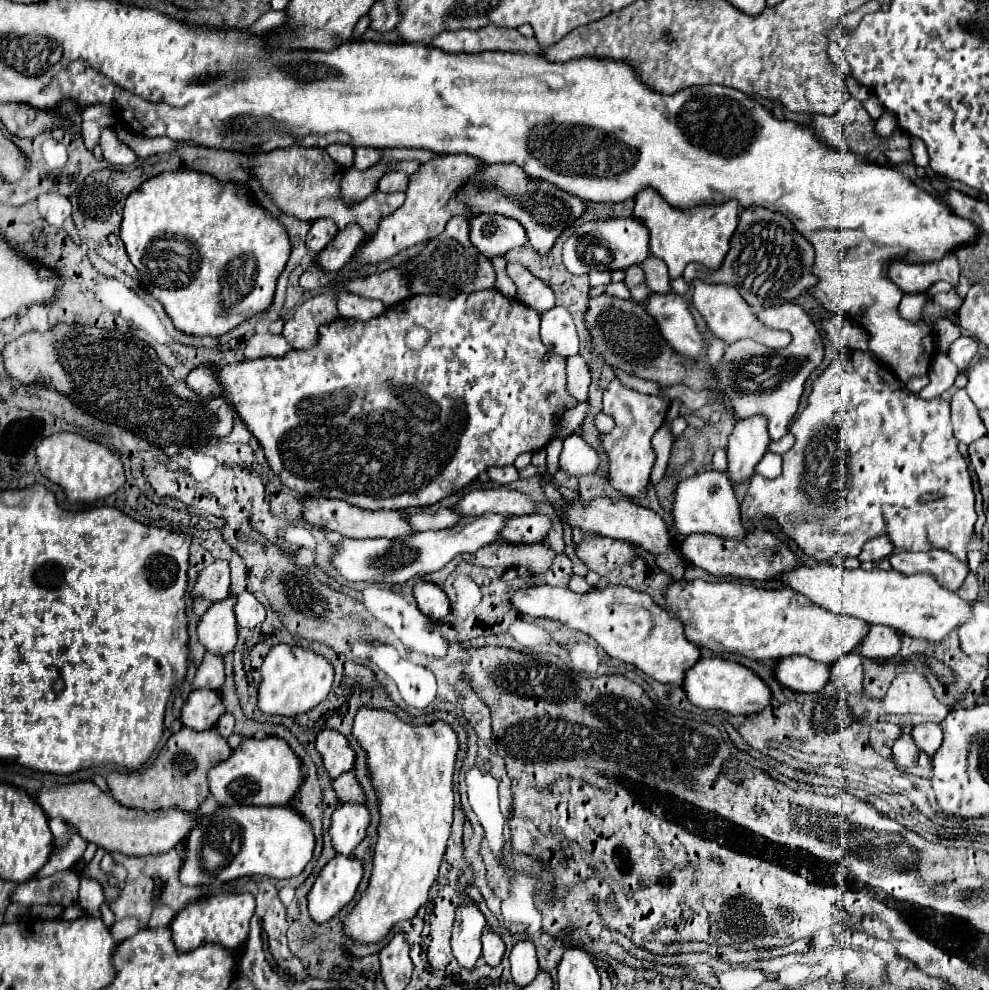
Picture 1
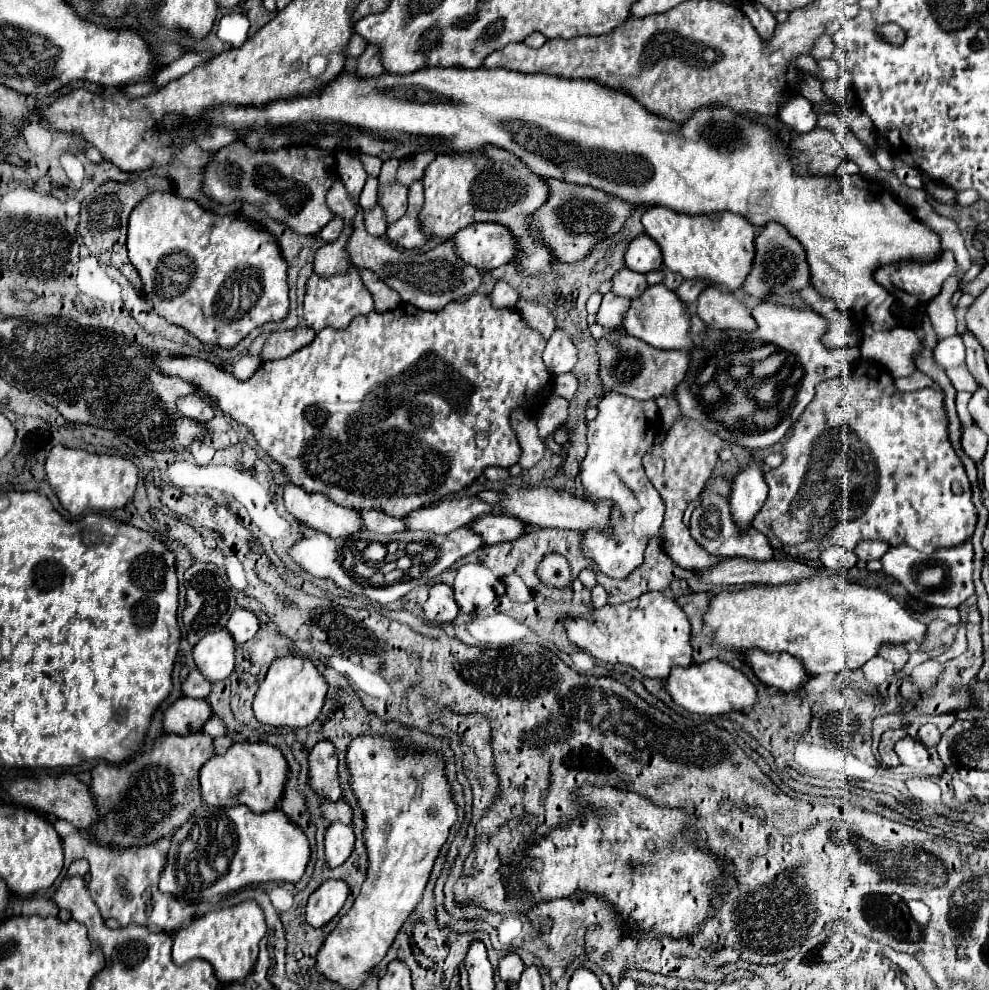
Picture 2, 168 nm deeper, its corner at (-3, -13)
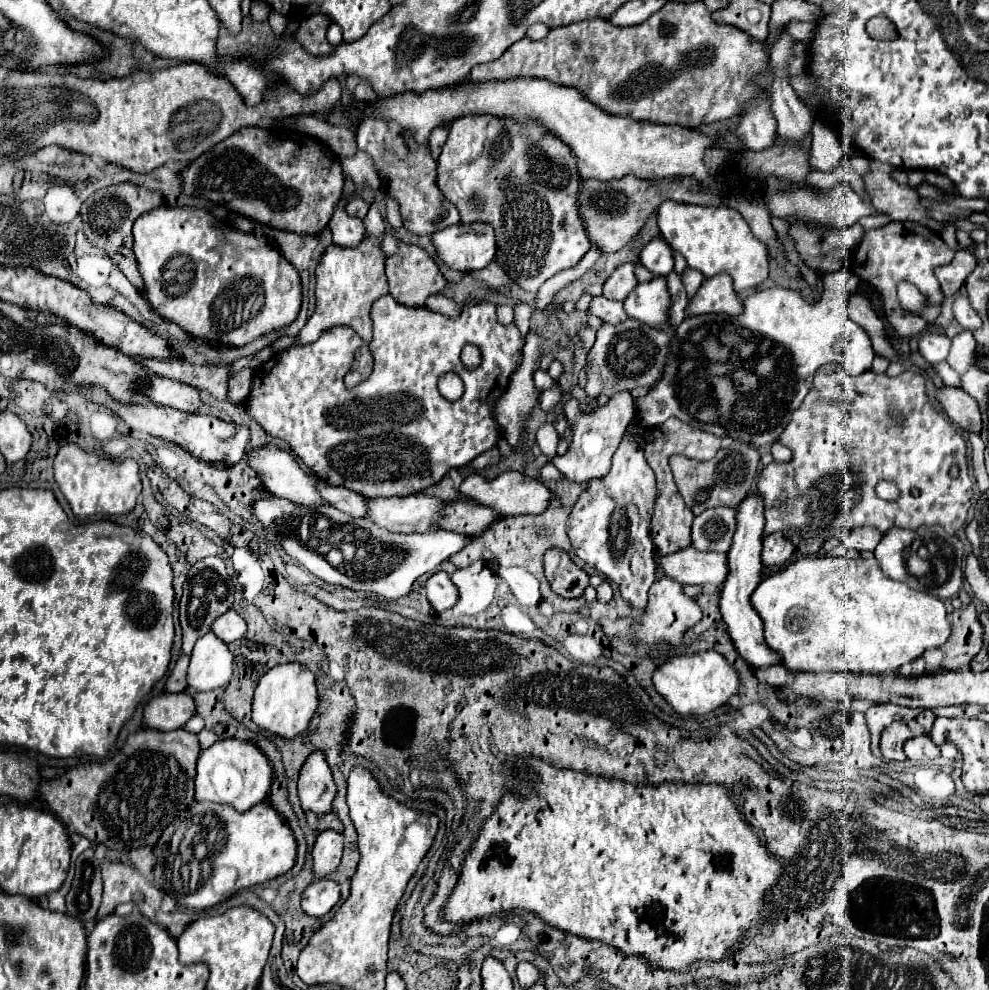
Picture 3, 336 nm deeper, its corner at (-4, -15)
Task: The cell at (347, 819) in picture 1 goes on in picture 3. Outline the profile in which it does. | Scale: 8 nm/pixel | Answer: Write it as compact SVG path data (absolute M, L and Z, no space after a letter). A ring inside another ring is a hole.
M326 830L316 836L316 844L312 848L312 852L314 852L312 872L318 878L324 878L338 868L340 858L342 858L342 842L344 842L344 838L338 832Z

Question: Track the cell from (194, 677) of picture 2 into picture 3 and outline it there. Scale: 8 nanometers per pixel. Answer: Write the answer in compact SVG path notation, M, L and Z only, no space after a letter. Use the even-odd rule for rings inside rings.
M180 654L176 660L176 666L172 668L164 688L168 692L184 692L186 690L186 670L188 670L188 656Z

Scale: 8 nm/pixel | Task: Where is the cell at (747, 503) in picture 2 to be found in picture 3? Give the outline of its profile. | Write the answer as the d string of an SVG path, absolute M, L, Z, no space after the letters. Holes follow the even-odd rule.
M748 496L740 506L738 506L738 524L736 524L736 534L732 548L728 552L728 576L726 582L722 584L722 598L720 598L720 612L724 616L724 622L730 630L732 642L738 650L738 654L752 666L752 668L764 668L780 662L778 652L770 650L770 646L764 640L762 632L762 620L758 612L754 610L750 596L756 590L756 586L762 582L762 528L764 528L764 504L760 496Z

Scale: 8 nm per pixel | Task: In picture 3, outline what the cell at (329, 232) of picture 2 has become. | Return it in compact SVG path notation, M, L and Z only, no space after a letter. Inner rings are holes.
M356 196L354 200L350 200L350 204L346 206L346 210L348 210L350 216L364 218L368 214L368 210L370 210L370 204L366 200L360 200L360 196Z

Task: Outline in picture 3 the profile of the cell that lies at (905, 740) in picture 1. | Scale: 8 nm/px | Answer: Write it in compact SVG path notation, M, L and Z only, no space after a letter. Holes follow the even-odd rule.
M920 734L920 736L910 738L906 742L904 752L910 760L920 762L920 764L928 764L940 756L940 746L934 744L934 740L928 734Z

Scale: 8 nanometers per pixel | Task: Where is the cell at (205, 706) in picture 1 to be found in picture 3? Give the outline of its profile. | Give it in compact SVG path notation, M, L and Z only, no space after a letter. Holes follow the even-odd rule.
M162 692L148 700L142 718L144 718L144 726L170 732L182 728L186 720L190 720L194 714L196 714L196 706L190 694Z

